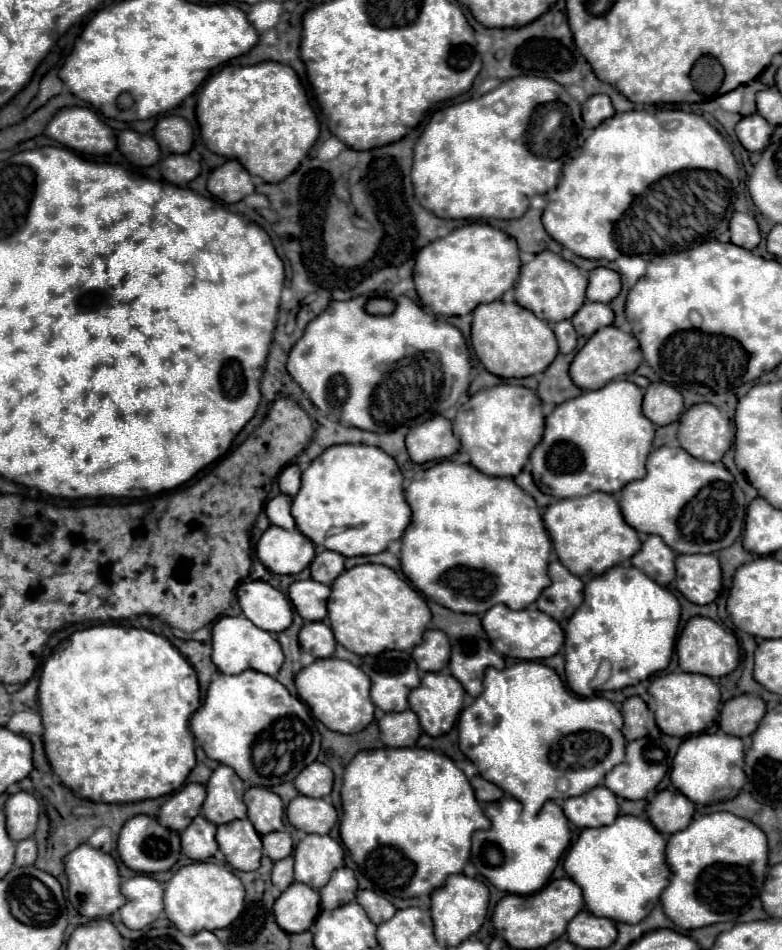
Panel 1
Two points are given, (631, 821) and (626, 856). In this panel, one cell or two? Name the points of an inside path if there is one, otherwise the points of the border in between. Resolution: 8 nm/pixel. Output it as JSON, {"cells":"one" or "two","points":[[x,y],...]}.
{"cells":"one","points":[[631,853]]}

